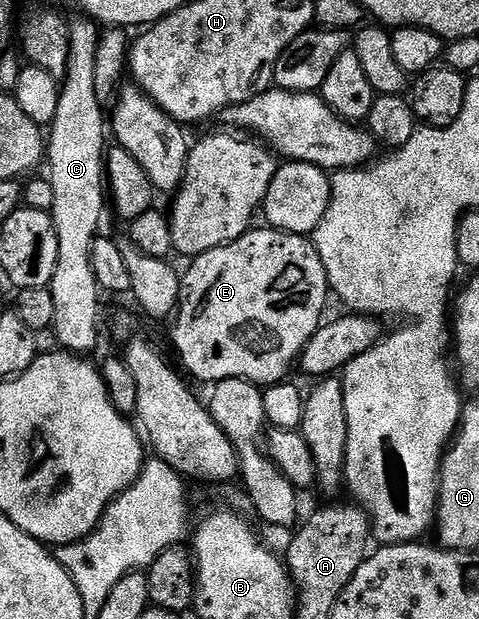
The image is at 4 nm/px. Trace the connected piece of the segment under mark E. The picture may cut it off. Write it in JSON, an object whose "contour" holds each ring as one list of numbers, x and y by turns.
{"contour":[[258,226,252,227,241,238,237,238,228,244,217,246,205,254,194,257,194,259,188,263,191,265,188,266,187,272,185,268,185,271,182,273,183,289,179,295,179,307,173,317,173,323,175,323,175,325,171,328,171,344,175,347,175,352,179,355,180,362,183,363,184,369,182,368,182,371,186,373,192,381,204,380,208,386,214,385,220,380,229,379,248,380,260,386,282,384,290,377,287,375,290,374,291,367,293,369,296,367,299,357,303,355,303,347,307,345,309,338,313,338,313,334,319,329,319,325,324,323,325,315,323,316,323,311,327,308,329,285,327,275,325,274,325,266,317,254,314,243,306,236,289,234,288,232,278,232,278,230,270,226,262,227,263,228,258,228]]}

